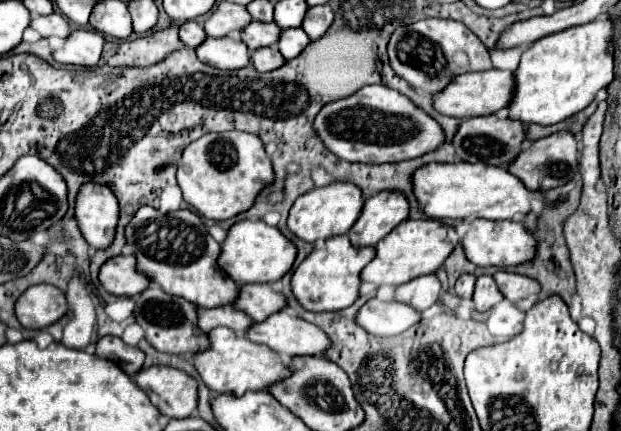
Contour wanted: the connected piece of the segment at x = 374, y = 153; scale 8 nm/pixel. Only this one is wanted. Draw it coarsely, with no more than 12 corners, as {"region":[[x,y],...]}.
{"region":[[369,84],[325,104],[313,130],[335,156],[411,160],[443,142],[407,96]]}

